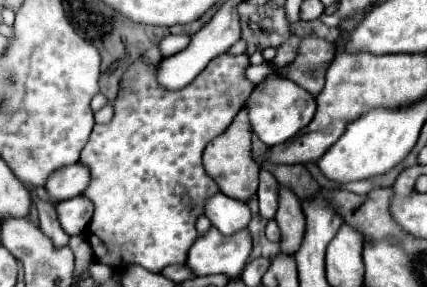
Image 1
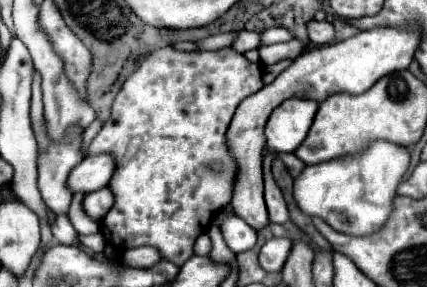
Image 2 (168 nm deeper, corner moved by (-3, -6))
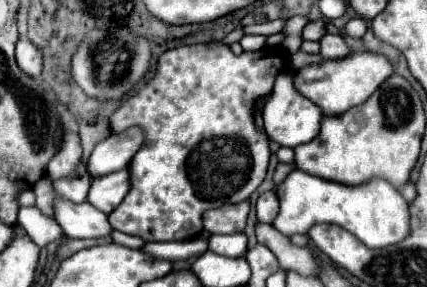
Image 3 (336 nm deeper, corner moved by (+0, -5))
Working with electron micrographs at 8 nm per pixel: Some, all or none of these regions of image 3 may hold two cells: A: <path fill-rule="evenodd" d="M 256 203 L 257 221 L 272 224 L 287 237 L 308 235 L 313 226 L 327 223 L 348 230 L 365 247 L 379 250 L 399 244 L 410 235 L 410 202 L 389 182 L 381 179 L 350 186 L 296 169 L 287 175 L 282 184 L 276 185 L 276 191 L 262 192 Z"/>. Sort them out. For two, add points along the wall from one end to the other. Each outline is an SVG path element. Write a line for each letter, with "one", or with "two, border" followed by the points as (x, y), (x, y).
A: two, border (276, 191), (279, 208), (272, 223)

